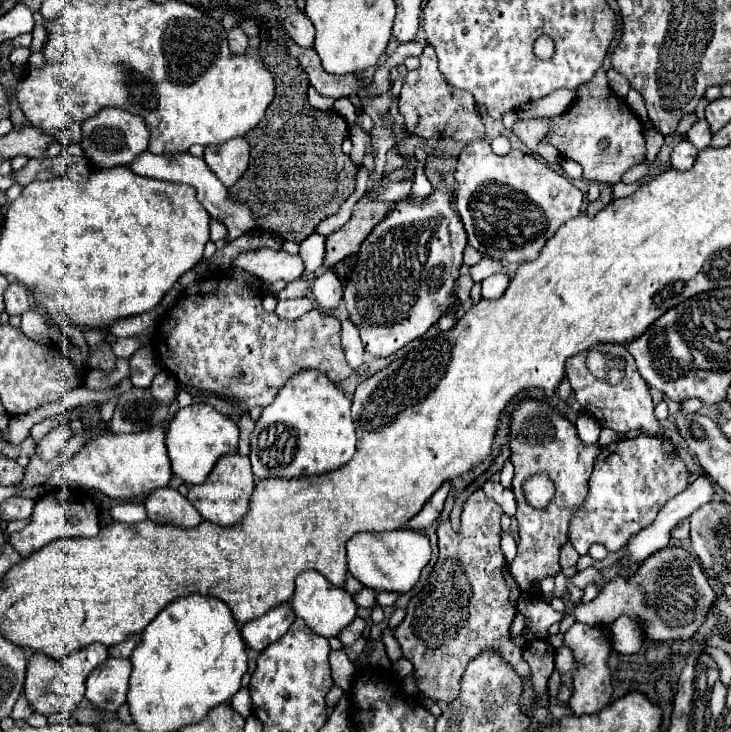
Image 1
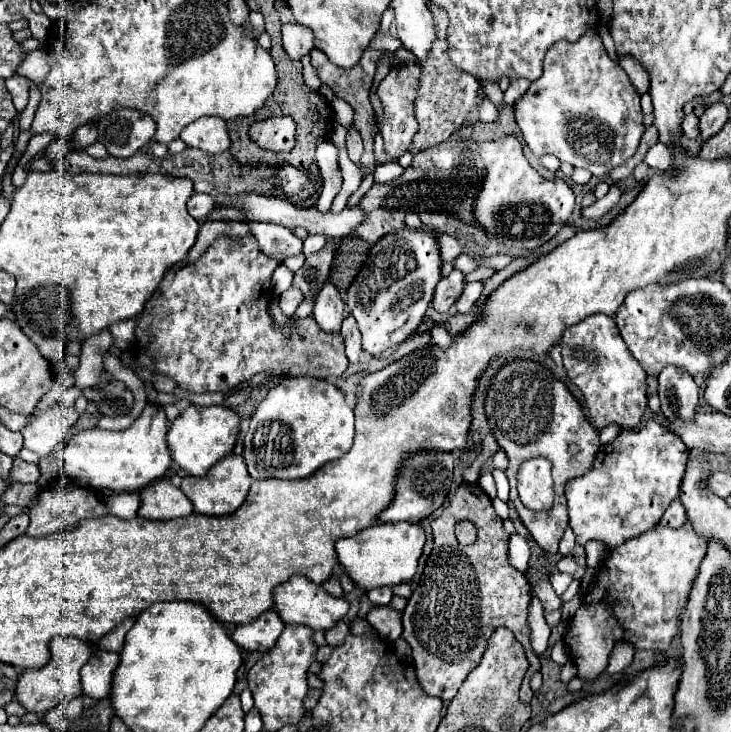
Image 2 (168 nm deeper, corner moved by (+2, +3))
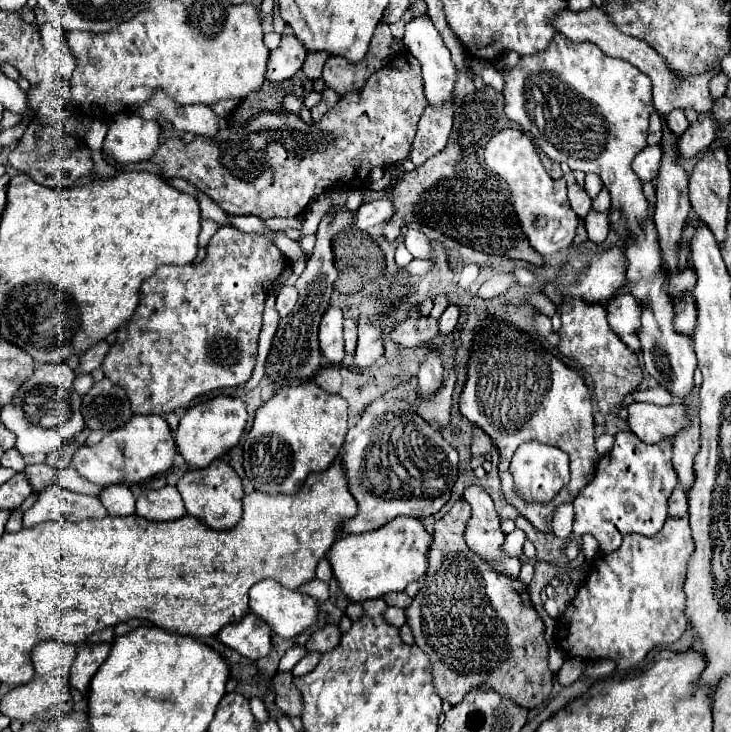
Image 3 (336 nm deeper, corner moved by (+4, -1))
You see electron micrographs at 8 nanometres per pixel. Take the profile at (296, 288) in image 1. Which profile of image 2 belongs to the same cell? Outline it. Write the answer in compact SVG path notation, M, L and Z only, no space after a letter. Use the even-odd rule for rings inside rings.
M328 243L318 253L308 255L304 267L298 273L294 273L294 287L300 289L304 298L311 296L315 300L318 289L326 283L334 259L334 249L336 245Z

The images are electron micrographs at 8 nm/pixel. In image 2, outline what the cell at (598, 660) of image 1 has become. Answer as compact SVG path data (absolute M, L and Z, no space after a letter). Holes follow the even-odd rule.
M690 523L682 525L682 529L666 529L662 525L656 525L654 529L614 547L608 559L600 565L596 573L596 585L584 597L582 607L572 617L570 629L564 635L564 643L570 649L570 659L578 667L578 677L586 683L596 681L596 677L606 669L608 657L618 639L628 639L632 645L636 645L642 637L642 649L666 651L676 635L676 621L686 605L692 581L698 573L698 565L702 563L704 555L706 541L702 541L702 537L694 533Z

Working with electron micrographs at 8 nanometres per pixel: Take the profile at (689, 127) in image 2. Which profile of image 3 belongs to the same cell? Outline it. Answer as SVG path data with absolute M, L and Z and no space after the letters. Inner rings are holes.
M676 109L676 111L672 111L672 113L666 115L666 125L668 125L670 133L680 135L680 133L684 133L684 129L688 129L688 119L686 119L684 111Z

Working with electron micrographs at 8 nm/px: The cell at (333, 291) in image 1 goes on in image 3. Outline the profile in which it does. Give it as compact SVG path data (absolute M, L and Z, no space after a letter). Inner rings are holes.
M328 307L320 321L320 349L328 363L340 365L344 361L342 311L338 307Z

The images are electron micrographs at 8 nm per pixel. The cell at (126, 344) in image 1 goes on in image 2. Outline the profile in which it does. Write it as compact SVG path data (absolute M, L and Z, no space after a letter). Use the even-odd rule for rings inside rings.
M102 329L100 333L88 337L82 343L82 357L80 367L74 371L76 387L88 389L94 387L96 381L100 381L100 375L104 371L103 354L114 345L112 333L108 329Z

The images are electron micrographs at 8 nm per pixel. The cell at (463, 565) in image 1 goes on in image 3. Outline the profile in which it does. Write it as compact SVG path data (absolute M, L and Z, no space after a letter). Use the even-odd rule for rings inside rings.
M458 501L444 517L436 521L432 533L434 543L430 553L430 569L424 577L424 583L420 583L418 595L406 609L408 625L414 633L416 645L420 645L420 649L424 649L432 661L434 685L444 701L456 705L470 689L478 687L494 689L516 705L534 709L548 699L554 681L554 673L548 669L548 643L544 639L544 623L534 611L528 589L520 579L496 573L486 565L486 561L480 561L480 557L476 557L476 553L472 553L464 545L462 537L468 517L470 505L466 501Z

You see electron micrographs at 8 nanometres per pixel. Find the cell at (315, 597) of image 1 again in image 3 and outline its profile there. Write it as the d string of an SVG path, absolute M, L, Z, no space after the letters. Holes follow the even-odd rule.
M264 579L258 581L250 587L250 611L260 617L276 635L280 637L296 637L302 631L306 631L308 627L312 627L312 623L318 619L318 607L316 607L316 599L310 595L304 595L300 591L292 591L288 587L282 587L278 581L274 579Z

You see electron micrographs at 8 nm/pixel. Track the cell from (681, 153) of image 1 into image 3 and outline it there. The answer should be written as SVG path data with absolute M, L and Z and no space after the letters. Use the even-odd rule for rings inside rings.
M650 145L646 147L644 151L640 151L632 163L636 175L642 179L642 181L652 181L656 175L658 175L658 167L660 167L660 155L662 155L662 149L660 145Z

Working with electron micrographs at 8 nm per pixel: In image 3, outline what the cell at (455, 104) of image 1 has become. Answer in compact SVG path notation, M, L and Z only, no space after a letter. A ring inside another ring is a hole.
M452 103L442 105L440 109L426 107L418 123L418 133L410 151L410 159L416 167L420 167L430 157L440 153L440 149L444 149L452 129L452 115L454 115Z

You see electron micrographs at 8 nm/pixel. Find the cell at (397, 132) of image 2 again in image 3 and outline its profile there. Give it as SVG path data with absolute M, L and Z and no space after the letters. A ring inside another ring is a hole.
M406 49L400 51L398 55L394 55L388 65L384 65L384 69L376 71L368 81L366 85L360 89L360 91L352 91L344 97L340 97L338 105L328 109L328 113L322 117L320 123L304 123L298 115L294 113L288 113L288 111L262 111L258 113L256 117L252 117L246 125L238 125L238 127L222 127L212 139L206 139L206 137L194 137L192 143L184 143L182 139L178 137L172 137L168 141L164 141L160 145L160 149L156 151L156 157L152 159L154 163L158 163L162 167L162 177L164 179L172 179L172 177L182 177L186 181L190 181L192 185L196 185L200 191L208 193L228 215L240 215L240 213L252 213L252 215L260 215L262 219L268 219L268 217L296 217L298 213L304 213L308 209L308 205L312 201L316 201L322 193L334 189L334 187L340 187L340 189L360 189L368 183L368 177L370 177L370 171L376 169L376 167L390 167L398 161L404 161L410 153L410 147L412 147L412 141L414 141L414 135L416 135L416 129L418 129L418 121L424 113L424 107L426 107L426 97L424 97L424 89L422 89L422 73L420 73L420 63L416 61L416 57L412 57L412 53L408 53Z

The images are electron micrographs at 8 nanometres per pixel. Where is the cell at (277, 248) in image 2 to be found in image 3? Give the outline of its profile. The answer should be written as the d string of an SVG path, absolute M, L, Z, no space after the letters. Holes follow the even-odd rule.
M198 191L198 203L200 203L200 209L202 209L202 219L216 221L218 225L230 225L226 213L220 209L220 205L212 197L208 197L206 193Z

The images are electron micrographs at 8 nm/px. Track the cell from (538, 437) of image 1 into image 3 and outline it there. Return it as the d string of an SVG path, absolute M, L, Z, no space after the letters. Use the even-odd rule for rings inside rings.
M484 321L480 325L482 329L476 331L472 347L470 347L470 357L468 357L468 375L466 383L460 393L458 409L460 413L472 423L484 429L492 441L496 443L500 451L500 479L502 479L502 489L510 505L514 505L536 529L546 531L550 529L552 523L552 513L560 503L574 501L576 493L588 483L588 473L594 471L594 457L596 457L596 447L594 447L594 415L592 415L592 397L590 389L586 387L582 375L562 363L558 357L554 357L536 337L520 331L516 325L506 323L506 321ZM524 441L540 441L552 447L562 449L570 457L570 481L560 489L552 501L540 505L540 503L528 503L520 499L514 491L514 479L510 473L510 459L514 451L524 443Z

